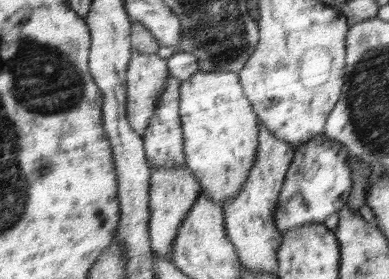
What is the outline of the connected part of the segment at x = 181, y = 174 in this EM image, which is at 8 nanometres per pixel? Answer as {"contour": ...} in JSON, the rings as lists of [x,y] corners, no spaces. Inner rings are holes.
{"contour":[[[187,165],[172,166],[172,168],[154,168],[150,166],[150,211],[149,235],[152,253],[166,260],[172,258],[172,242],[176,238],[176,232],[180,227],[180,222],[186,218],[188,210],[196,202],[200,193],[200,182]]]}

